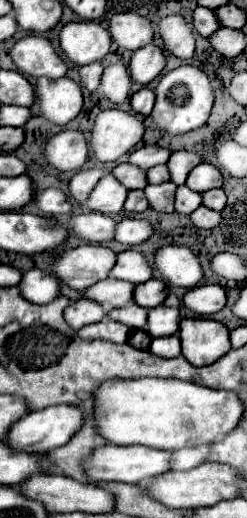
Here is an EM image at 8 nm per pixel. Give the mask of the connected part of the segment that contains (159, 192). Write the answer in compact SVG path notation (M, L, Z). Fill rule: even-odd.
M164 182L164 184L148 184L144 188L146 198L150 206L156 212L174 212L174 192L176 192L174 182Z

